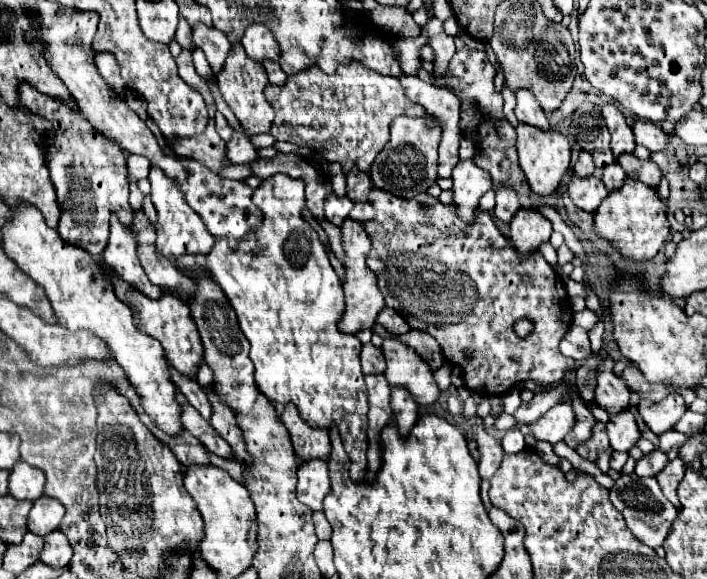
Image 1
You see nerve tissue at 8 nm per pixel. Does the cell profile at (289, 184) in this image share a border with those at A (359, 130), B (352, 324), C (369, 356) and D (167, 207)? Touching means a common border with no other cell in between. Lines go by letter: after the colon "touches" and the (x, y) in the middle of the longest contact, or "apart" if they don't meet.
A: apart
B: touches (342, 313)
C: touches (360, 361)
D: touches (190, 254)

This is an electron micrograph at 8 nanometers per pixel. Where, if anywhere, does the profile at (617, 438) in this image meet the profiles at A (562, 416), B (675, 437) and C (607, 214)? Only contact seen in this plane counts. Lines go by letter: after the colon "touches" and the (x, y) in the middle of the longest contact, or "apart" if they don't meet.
A: apart
B: apart
C: apart

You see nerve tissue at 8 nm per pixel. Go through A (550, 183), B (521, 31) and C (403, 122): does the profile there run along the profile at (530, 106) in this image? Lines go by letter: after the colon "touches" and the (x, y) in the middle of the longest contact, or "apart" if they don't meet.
A: touches (534, 126)
B: touches (534, 98)
C: apart

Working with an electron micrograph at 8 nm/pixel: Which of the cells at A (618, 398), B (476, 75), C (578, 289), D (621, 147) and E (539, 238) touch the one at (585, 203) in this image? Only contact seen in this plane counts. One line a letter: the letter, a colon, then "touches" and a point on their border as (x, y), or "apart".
A: apart
B: apart
C: apart
D: apart
E: apart

